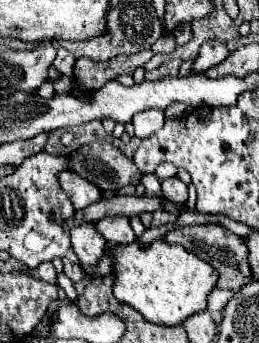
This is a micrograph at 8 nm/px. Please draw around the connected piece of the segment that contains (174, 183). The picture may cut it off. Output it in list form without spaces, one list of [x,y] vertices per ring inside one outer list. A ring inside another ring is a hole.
[[[172,176],[172,178],[168,178],[168,180],[162,180],[162,194],[164,194],[164,198],[168,198],[170,202],[184,204],[186,198],[188,198],[188,186],[186,186],[178,176]]]

